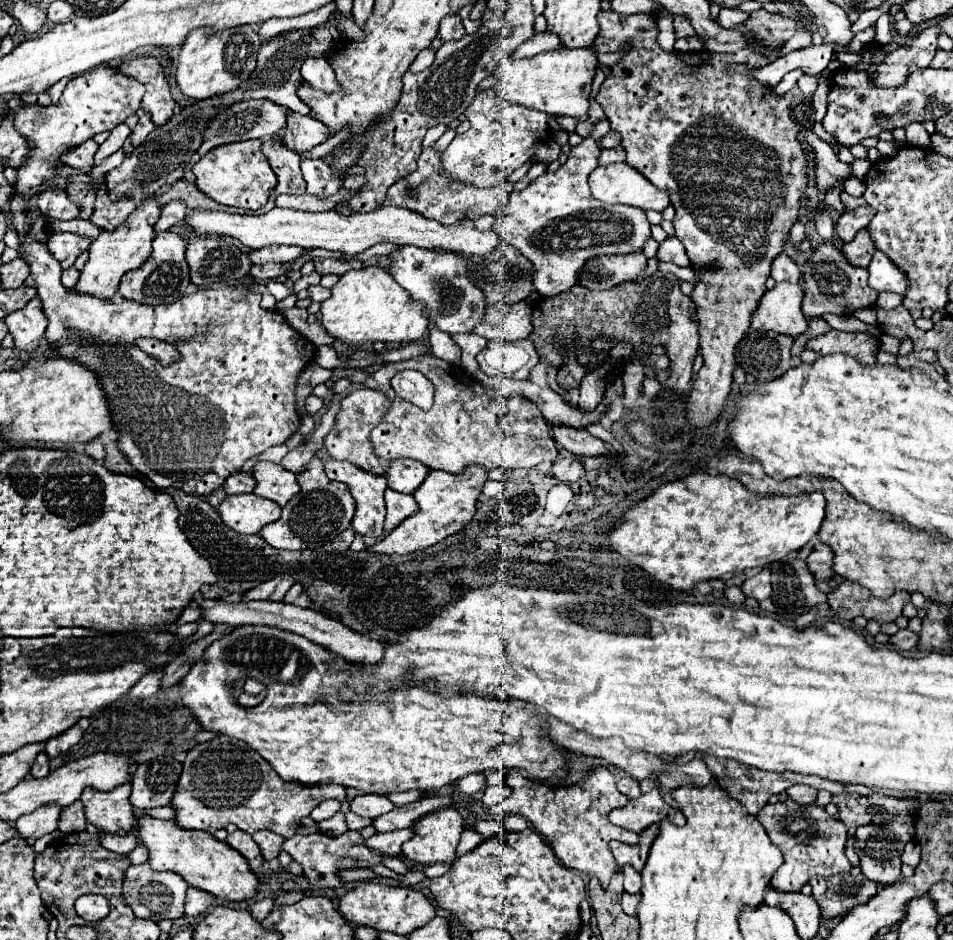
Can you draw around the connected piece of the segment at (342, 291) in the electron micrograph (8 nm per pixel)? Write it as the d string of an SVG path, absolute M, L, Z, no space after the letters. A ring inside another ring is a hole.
M367 266L349 270L339 278L331 290L331 298L321 304L321 324L343 344L361 346L365 342L393 342L407 344L419 340L431 324L421 302L415 302L405 288L401 288L381 266Z

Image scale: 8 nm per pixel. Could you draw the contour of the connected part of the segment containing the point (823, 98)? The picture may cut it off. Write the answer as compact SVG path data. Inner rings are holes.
M823 78L825 80L819 82L819 86L813 95L812 105L815 109L814 118L815 125L813 131L820 138L820 133L828 133L822 126L822 119L826 114L827 109L827 95L832 84L831 79Z

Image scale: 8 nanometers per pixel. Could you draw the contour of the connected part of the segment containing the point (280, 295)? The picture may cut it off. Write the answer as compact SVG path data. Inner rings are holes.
M273 280L273 282L267 282L265 284L267 286L267 290L275 296L275 300L279 302L279 300L283 300L283 298L287 298L293 290L287 286L287 284L283 284L283 282L277 282L277 280Z

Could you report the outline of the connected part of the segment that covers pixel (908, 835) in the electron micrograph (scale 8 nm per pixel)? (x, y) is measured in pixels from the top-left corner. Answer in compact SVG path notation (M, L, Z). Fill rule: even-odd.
M909 814L905 816L895 816L893 820L889 820L887 824L867 824L857 828L855 832L855 852L861 860L861 872L863 876L867 876L869 880L887 886L899 880L901 876L901 852L905 848L905 844L913 838L915 834L915 824L913 818Z

